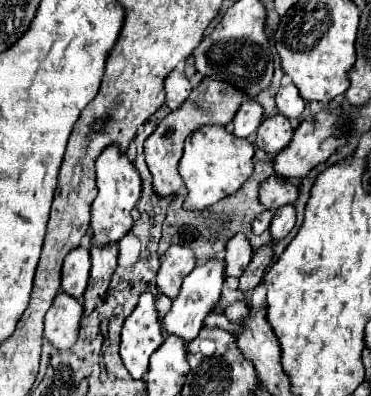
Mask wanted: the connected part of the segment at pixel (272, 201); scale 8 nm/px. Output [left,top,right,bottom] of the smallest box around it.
[259,175,299,211]

